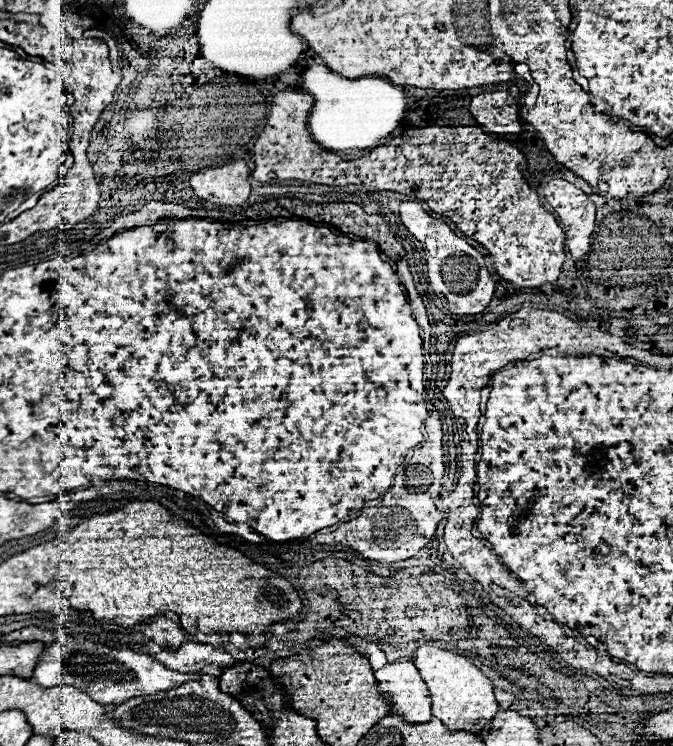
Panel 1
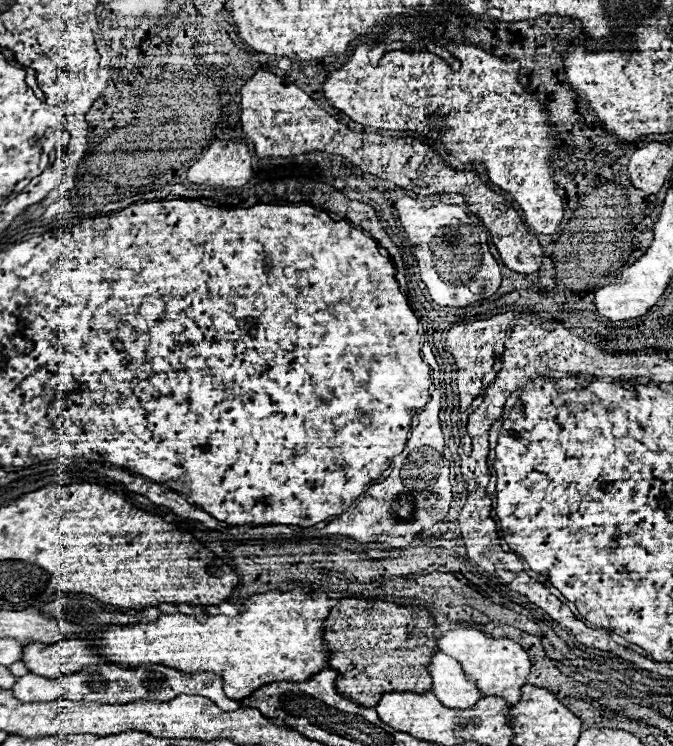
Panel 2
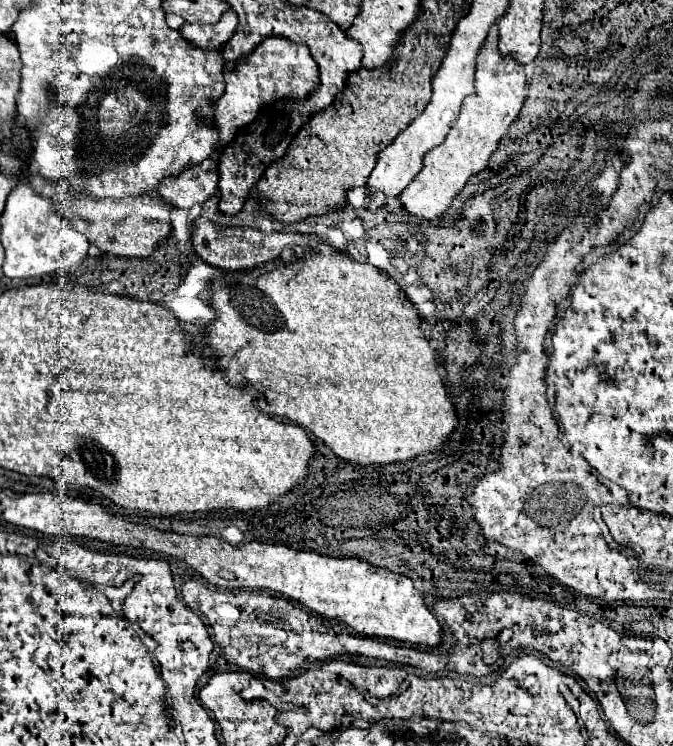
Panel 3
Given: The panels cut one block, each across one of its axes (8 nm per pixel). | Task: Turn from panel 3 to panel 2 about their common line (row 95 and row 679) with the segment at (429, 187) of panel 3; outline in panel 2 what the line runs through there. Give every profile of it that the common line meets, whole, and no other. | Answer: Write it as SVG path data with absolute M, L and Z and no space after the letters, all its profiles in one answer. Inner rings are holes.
M454 628L438 638L438 648L462 664L468 678L476 682L484 696L500 696L508 704L518 702L520 688L530 672L530 658L520 644L508 638L490 638L476 628Z

